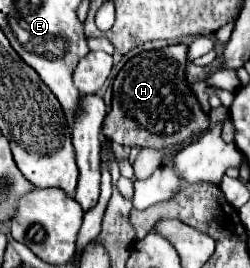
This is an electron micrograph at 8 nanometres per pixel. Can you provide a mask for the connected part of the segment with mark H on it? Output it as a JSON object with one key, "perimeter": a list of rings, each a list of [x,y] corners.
{"perimeter":[[[171,45],[157,51],[147,51],[135,55],[125,63],[119,75],[113,81],[113,105],[107,113],[107,129],[103,125],[103,135],[109,141],[117,141],[127,147],[165,147],[165,145],[181,145],[189,135],[195,135],[207,129],[207,115],[201,111],[195,95],[189,91],[185,81],[185,63],[187,63],[187,45]]]}

